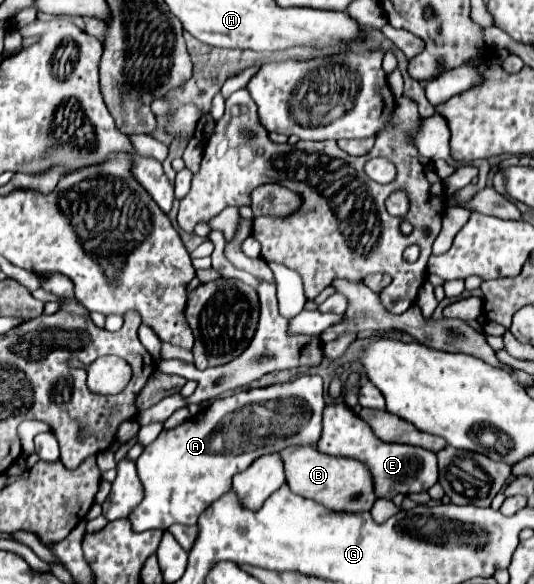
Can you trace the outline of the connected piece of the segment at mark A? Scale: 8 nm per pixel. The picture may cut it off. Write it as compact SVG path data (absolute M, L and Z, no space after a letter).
M304 375L290 383L248 389L214 399L204 411L162 433L138 457L138 475L144 485L142 503L130 511L134 531L168 529L174 523L196 525L200 513L226 493L232 477L260 455L290 445L314 445L322 431L322 377Z

